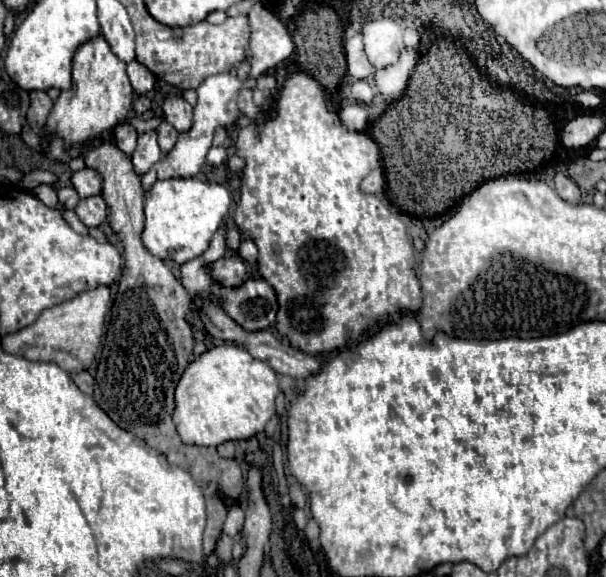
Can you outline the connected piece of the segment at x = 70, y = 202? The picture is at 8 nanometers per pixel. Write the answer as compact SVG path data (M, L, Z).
M60 188L60 190L58 190L58 200L60 200L68 210L74 210L76 204L80 202L80 196L76 194L74 188Z

